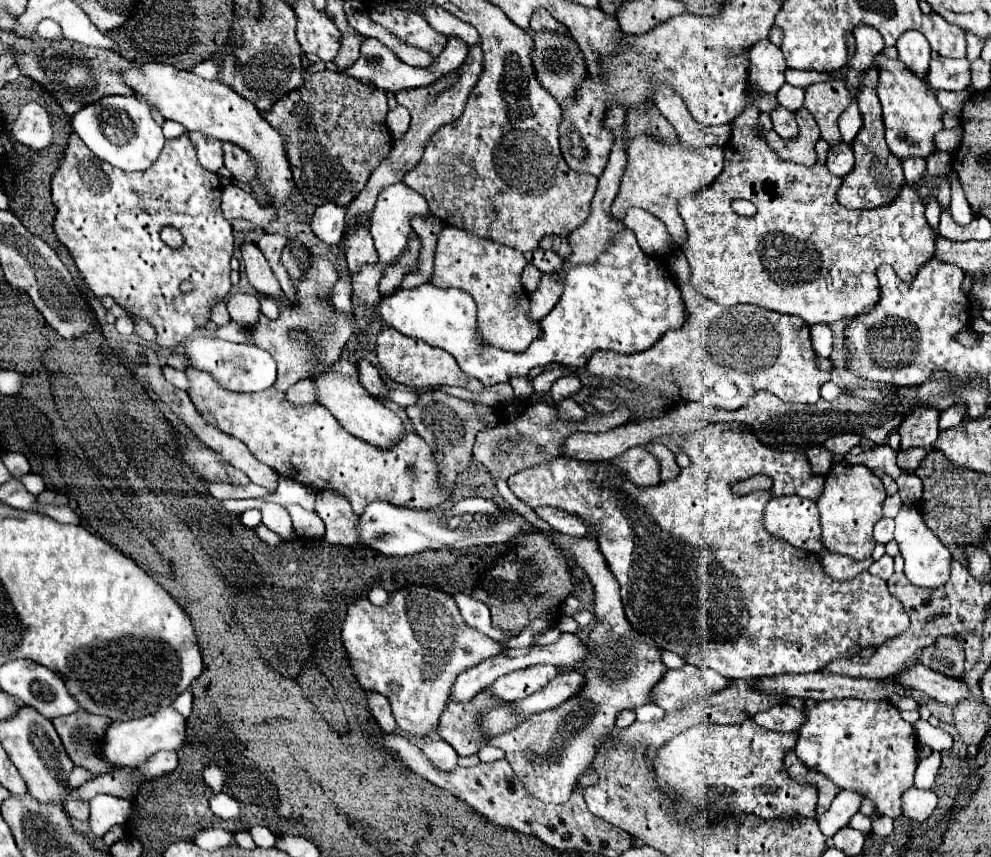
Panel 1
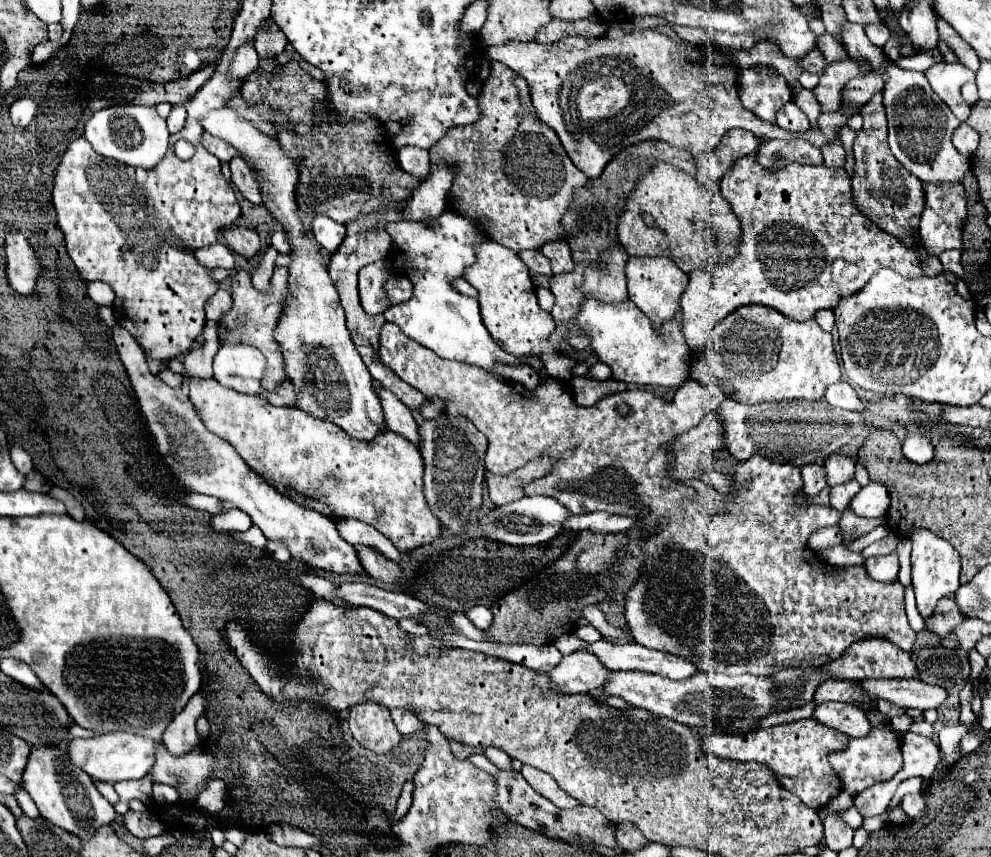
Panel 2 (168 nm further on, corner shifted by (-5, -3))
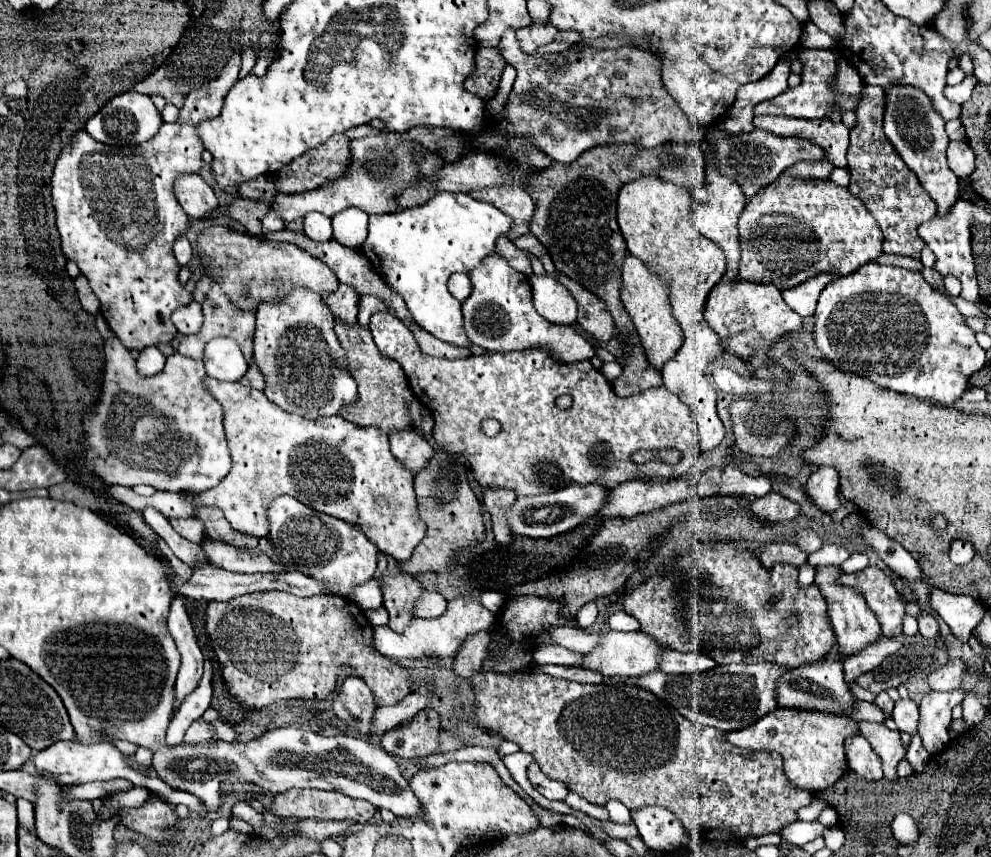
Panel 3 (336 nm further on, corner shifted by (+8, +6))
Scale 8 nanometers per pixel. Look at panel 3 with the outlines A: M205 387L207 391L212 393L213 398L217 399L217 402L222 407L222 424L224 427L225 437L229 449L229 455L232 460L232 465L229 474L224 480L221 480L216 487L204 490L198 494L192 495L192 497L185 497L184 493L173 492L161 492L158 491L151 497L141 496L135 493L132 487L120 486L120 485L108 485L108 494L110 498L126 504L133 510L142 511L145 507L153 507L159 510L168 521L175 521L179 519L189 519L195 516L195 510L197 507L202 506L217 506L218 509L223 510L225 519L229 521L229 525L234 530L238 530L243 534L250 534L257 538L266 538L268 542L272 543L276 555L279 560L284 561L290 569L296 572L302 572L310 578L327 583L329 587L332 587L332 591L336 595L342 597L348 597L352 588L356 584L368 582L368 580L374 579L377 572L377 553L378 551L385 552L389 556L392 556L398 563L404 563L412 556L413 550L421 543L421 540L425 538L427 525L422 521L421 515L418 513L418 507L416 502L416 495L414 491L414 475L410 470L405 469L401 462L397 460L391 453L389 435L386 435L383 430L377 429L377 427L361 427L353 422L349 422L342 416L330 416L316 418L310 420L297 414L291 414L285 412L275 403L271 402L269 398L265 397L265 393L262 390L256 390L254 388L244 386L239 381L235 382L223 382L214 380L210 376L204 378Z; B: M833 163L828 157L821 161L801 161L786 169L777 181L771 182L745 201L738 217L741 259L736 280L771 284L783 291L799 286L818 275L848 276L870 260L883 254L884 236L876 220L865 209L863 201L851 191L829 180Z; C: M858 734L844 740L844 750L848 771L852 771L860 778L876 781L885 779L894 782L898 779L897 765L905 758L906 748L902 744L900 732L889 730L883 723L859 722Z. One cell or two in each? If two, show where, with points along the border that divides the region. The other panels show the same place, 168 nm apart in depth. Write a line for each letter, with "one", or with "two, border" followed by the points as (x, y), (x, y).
A: two, border (267, 536), (267, 506), (278, 495), (288, 494), (317, 511), (353, 523), (379, 550)
B: two, border (785, 172), (802, 180), (828, 180)
C: two, border (858, 733), (869, 742), (869, 745), (881, 759), (882, 774), (884, 776)

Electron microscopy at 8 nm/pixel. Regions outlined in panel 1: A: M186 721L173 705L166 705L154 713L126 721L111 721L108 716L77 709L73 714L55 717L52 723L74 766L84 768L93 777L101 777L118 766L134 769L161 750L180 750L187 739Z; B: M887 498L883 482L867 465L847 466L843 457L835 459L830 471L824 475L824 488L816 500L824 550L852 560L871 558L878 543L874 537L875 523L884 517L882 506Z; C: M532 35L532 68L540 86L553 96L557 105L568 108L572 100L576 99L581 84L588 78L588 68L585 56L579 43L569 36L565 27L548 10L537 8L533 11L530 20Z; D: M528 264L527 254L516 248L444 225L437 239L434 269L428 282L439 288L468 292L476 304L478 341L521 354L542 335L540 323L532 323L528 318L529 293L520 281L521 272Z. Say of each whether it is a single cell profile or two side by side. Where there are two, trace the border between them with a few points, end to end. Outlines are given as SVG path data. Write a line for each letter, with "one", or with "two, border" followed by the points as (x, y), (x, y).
A: two, border (112, 721), (104, 733), (101, 754), (117, 766)
B: one
C: two, border (531, 31), (540, 29), (548, 29), (558, 33), (565, 31)
D: one

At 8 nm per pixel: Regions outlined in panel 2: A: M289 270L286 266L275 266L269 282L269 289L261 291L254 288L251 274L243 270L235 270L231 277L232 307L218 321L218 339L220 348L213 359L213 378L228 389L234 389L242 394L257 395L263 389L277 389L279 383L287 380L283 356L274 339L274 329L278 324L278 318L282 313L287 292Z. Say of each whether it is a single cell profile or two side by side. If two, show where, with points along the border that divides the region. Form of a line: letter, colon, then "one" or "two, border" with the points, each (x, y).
A: two, border (220, 346), (238, 342), (255, 346), (265, 359), (265, 369), (260, 380), (263, 387)

